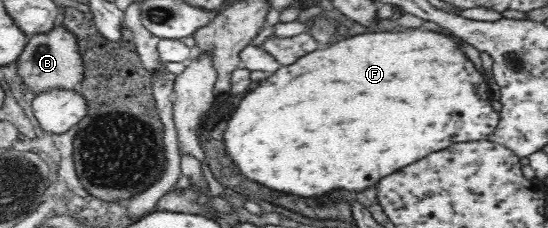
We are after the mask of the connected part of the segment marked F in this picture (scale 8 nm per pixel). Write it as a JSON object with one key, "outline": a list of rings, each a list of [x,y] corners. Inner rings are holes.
{"outline":[[[412,28],[412,30],[406,30],[406,32],[376,32],[376,34],[358,34],[358,36],[352,36],[352,34],[351,34],[351,35],[349,35],[349,36],[350,36],[350,38],[346,38],[346,40],[342,40],[342,37],[339,37],[339,38],[337,38],[337,39],[335,39],[335,40],[334,40],[334,41],[333,41],[333,42],[331,42],[331,43],[330,43],[330,44],[332,44],[332,46],[330,46],[330,44],[328,44],[328,45],[326,45],[326,46],[322,46],[322,47],[320,47],[320,48],[319,48],[319,49],[318,49],[318,50],[315,50],[315,51],[314,51],[314,52],[309,52],[309,53],[308,53],[308,54],[305,54],[305,55],[304,55],[304,56],[302,56],[302,58],[299,58],[299,59],[298,59],[298,60],[297,60],[297,61],[296,61],[296,62],[294,62],[294,64],[289,64],[289,65],[288,65],[288,66],[281,66],[281,67],[280,67],[280,68],[279,68],[279,69],[278,69],[278,70],[277,70],[277,71],[276,71],[276,72],[273,72],[273,73],[272,73],[272,76],[270,76],[270,77],[268,77],[268,78],[267,78],[267,79],[265,79],[265,80],[263,80],[263,81],[261,81],[261,82],[260,82],[260,83],[258,83],[258,84],[257,84],[257,85],[254,85],[254,87],[253,87],[253,86],[252,86],[252,90],[251,90],[251,91],[250,91],[250,92],[248,92],[248,93],[246,93],[246,94],[245,94],[245,95],[244,95],[244,96],[243,96],[243,97],[242,97],[242,98],[241,98],[241,99],[240,99],[240,100],[239,100],[239,103],[238,103],[238,104],[237,104],[237,107],[236,107],[236,108],[235,108],[235,111],[234,111],[234,112],[233,112],[233,113],[232,113],[232,116],[231,116],[231,117],[230,117],[230,118],[228,118],[228,123],[227,123],[227,128],[226,128],[226,131],[225,131],[225,132],[224,132],[224,135],[223,135],[223,141],[224,141],[224,144],[225,144],[225,149],[226,149],[226,150],[227,150],[227,155],[228,155],[228,156],[230,156],[230,158],[231,158],[231,160],[233,160],[233,161],[234,161],[234,162],[235,162],[235,166],[237,166],[237,167],[238,167],[238,168],[239,168],[239,170],[241,170],[241,171],[242,171],[242,172],[243,172],[243,175],[244,175],[244,176],[247,176],[247,177],[248,177],[248,178],[251,178],[251,179],[252,179],[252,180],[255,180],[255,181],[256,181],[256,182],[259,182],[259,183],[260,183],[260,184],[262,184],[262,185],[264,185],[264,186],[268,186],[268,188],[272,188],[272,190],[278,190],[278,191],[280,191],[280,192],[290,192],[290,194],[294,194],[294,196],[298,196],[298,197],[302,197],[302,196],[306,196],[306,198],[312,198],[312,196],[322,196],[322,194],[328,194],[328,192],[336,192],[336,190],[342,190],[342,188],[344,188],[344,190],[356,190],[356,192],[360,192],[360,190],[364,190],[364,188],[366,188],[366,186],[372,186],[372,187],[374,187],[374,186],[376,186],[376,184],[378,184],[378,180],[380,180],[380,178],[384,178],[384,176],[388,176],[388,174],[392,174],[392,172],[396,172],[396,171],[398,171],[398,170],[400,170],[400,168],[402,168],[402,166],[406,166],[406,164],[410,164],[410,163],[412,163],[412,162],[414,162],[414,161],[416,161],[416,160],[420,160],[420,159],[421,159],[421,158],[424,158],[424,156],[426,156],[426,154],[430,154],[430,152],[438,152],[438,150],[442,150],[442,148],[448,148],[448,146],[452,146],[452,144],[454,144],[454,143],[458,143],[458,142],[470,142],[470,140],[484,140],[484,139],[485,139],[485,138],[486,138],[486,136],[488,136],[488,134],[492,134],[492,133],[493,133],[493,132],[494,132],[494,130],[496,130],[496,126],[498,126],[498,120],[499,120],[499,118],[500,118],[500,115],[499,115],[499,114],[498,114],[498,113],[496,113],[496,111],[494,111],[494,109],[492,109],[492,104],[491,104],[491,103],[490,103],[490,102],[491,102],[491,100],[490,100],[490,96],[488,96],[488,90],[489,90],[489,87],[488,87],[488,85],[487,85],[487,81],[486,81],[486,79],[485,79],[485,78],[484,78],[484,76],[483,76],[483,75],[482,75],[482,72],[480,72],[480,71],[478,71],[478,69],[476,69],[476,66],[475,66],[475,65],[474,65],[474,64],[472,64],[472,62],[470,62],[470,60],[468,60],[468,56],[466,56],[466,53],[465,53],[465,52],[464,52],[464,51],[463,51],[463,50],[462,50],[462,47],[461,47],[461,44],[462,44],[462,43],[463,43],[463,40],[462,40],[462,42],[460,42],[460,46],[458,46],[458,42],[456,42],[456,40],[461,40],[461,38],[457,38],[457,36],[454,36],[454,35],[453,35],[453,34],[448,34],[448,32],[440,32],[440,34],[438,34],[438,32],[426,32],[426,30],[420,30],[420,28]]]}

